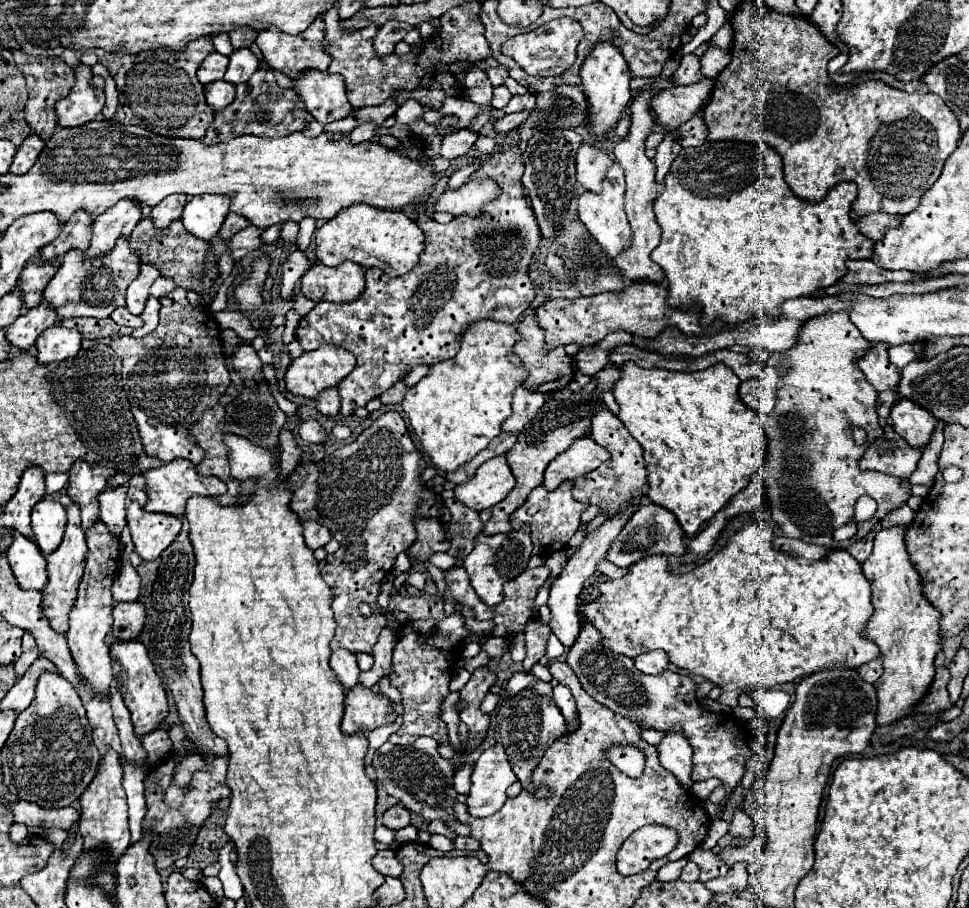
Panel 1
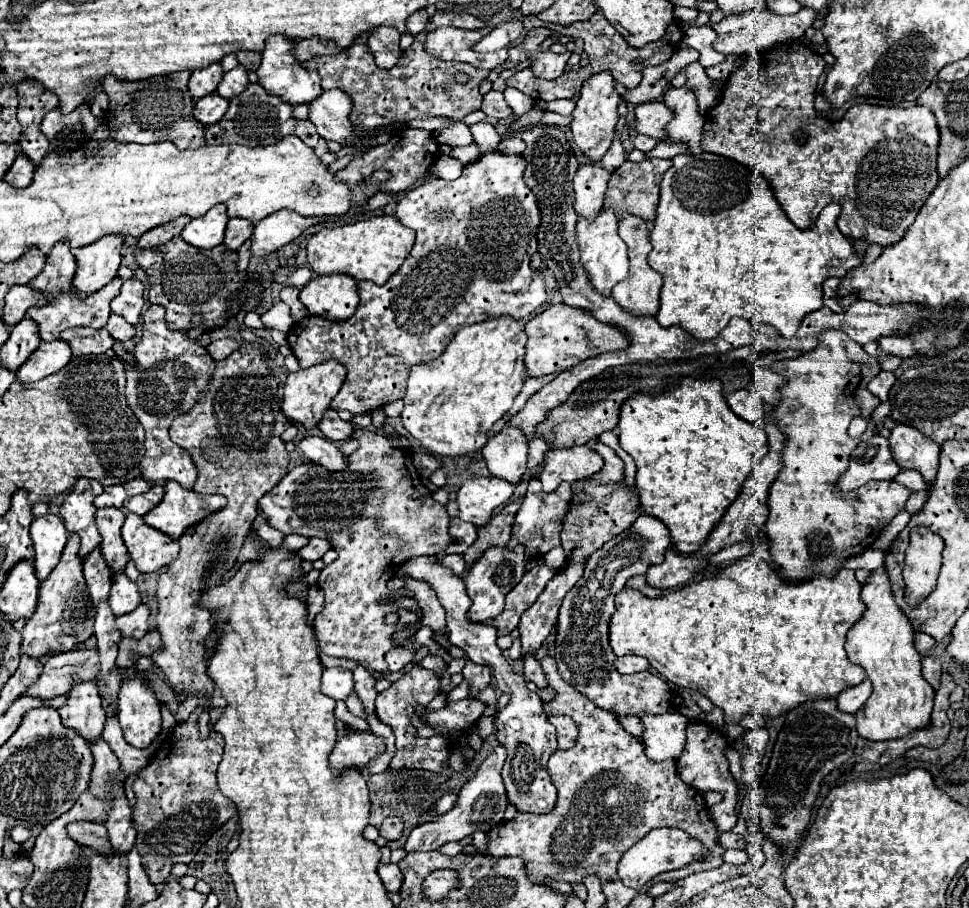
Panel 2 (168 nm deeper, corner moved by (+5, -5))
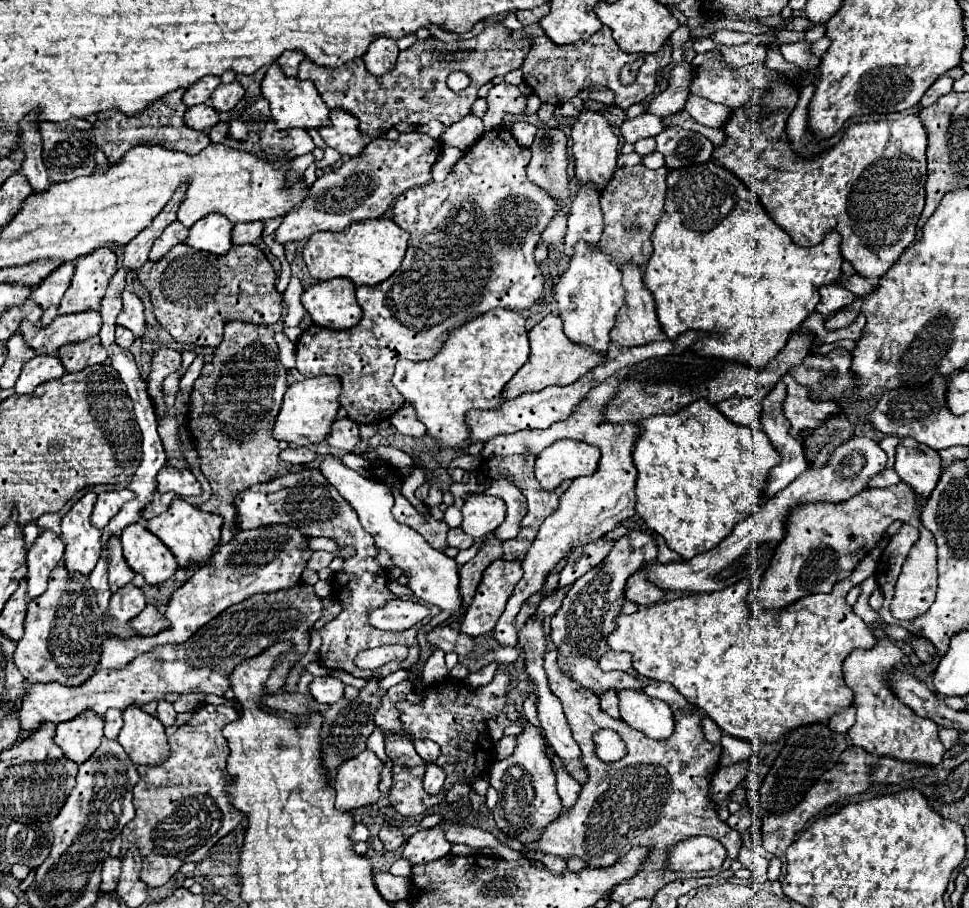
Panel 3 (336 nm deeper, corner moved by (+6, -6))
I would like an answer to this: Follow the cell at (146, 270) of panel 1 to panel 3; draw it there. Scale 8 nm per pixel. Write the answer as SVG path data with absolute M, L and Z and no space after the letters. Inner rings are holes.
M123 290L121 294L123 300L123 310L117 316L117 326L123 326L135 334L135 338L141 338L145 334L145 314L143 314L143 302L133 294Z

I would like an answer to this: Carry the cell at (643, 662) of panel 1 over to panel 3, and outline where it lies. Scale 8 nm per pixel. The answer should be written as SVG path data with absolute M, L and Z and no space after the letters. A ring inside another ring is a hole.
M607 650L607 654L603 654L599 658L599 666L601 666L601 670L621 670L621 672L627 672L627 670L631 670L631 654L629 652Z

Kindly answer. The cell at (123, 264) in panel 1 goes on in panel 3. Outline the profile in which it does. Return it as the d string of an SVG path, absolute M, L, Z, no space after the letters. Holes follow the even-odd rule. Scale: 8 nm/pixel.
M87 310L81 314L65 314L55 318L47 328L31 326L29 322L21 322L19 334L25 344L33 348L37 354L55 354L65 344L75 344L97 336L101 330L101 314Z

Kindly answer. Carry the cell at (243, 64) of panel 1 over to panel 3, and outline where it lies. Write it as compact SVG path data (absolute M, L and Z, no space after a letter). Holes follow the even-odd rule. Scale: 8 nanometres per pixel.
M231 82L231 84L219 84L215 88L215 92L209 98L209 104L217 110L217 112L229 112L233 110L241 98L243 98L245 90L241 88L239 82Z

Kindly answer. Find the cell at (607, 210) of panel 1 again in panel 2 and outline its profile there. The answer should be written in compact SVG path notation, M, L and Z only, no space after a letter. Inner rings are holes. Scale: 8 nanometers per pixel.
M610 207L600 209L600 215L596 219L588 221L582 215L578 215L576 223L576 241L580 247L580 263L588 271L588 277L592 285L604 293L610 295L610 289L628 277L628 247L618 235L618 217L610 211Z

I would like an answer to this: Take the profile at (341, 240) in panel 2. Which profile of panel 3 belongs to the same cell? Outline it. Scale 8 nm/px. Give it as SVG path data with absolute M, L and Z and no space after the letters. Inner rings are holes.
M375 218L367 222L355 222L341 232L313 234L303 248L303 260L315 280L329 280L341 276L349 278L355 286L377 286L401 266L407 244L409 234L395 226L393 220Z

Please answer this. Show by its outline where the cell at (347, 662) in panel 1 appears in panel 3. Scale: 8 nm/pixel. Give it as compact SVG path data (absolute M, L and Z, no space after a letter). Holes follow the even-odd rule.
M333 676L313 678L313 682L309 684L309 692L319 704L337 702L339 698L343 698L343 688L345 688L345 684Z

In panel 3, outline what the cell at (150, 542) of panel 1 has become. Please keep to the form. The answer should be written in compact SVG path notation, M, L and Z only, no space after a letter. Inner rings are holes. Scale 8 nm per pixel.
M143 522L127 526L121 534L121 544L127 566L133 572L141 574L151 586L163 584L179 568L175 556L167 552L167 546L159 538L147 532L147 526Z

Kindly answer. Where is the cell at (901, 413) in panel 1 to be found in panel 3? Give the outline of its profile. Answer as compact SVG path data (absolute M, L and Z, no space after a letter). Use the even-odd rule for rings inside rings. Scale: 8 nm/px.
M903 438L895 454L895 472L919 496L929 498L941 476L941 458L929 446L913 438Z

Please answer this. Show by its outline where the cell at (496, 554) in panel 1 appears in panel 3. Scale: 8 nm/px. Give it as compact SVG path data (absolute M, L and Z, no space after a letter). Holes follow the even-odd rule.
M495 560L483 574L483 584L479 584L477 592L475 592L475 598L471 602L471 606L467 608L467 614L461 618L459 622L459 632L461 634L467 634L471 638L477 638L481 634L487 634L495 628L497 620L501 618L503 610L505 610L505 604L509 600L509 596L513 594L513 588L515 584L521 580L523 576L523 570L521 570L521 562L519 560L513 560L513 562L505 562L505 560Z

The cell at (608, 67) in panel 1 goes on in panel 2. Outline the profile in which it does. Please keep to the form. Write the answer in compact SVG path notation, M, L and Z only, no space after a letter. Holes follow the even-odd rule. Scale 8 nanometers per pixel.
M608 71L592 75L590 79L586 79L582 83L580 99L572 113L574 119L570 123L570 129L572 129L574 143L580 147L580 151L584 155L590 157L590 161L600 161L604 157L604 153L610 149L612 139L614 139L614 127L618 123L616 109L622 103L622 97L616 93L614 85L616 85L616 81L612 79L612 75L608 75Z

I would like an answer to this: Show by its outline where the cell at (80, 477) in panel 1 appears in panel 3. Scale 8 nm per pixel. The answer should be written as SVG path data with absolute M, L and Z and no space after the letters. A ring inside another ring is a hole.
M77 504L61 520L61 538L65 544L63 562L67 570L89 576L101 554L101 532Z

